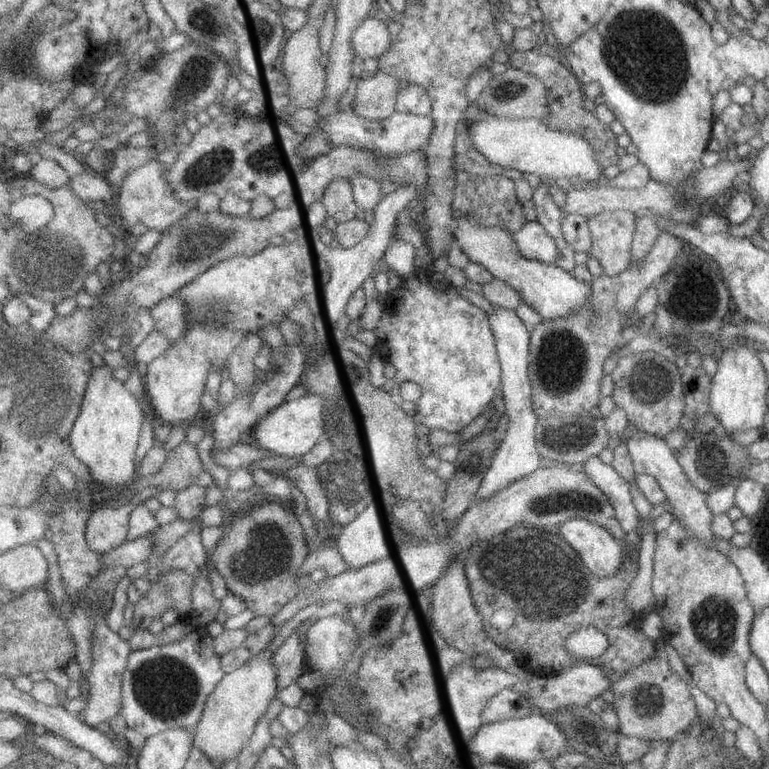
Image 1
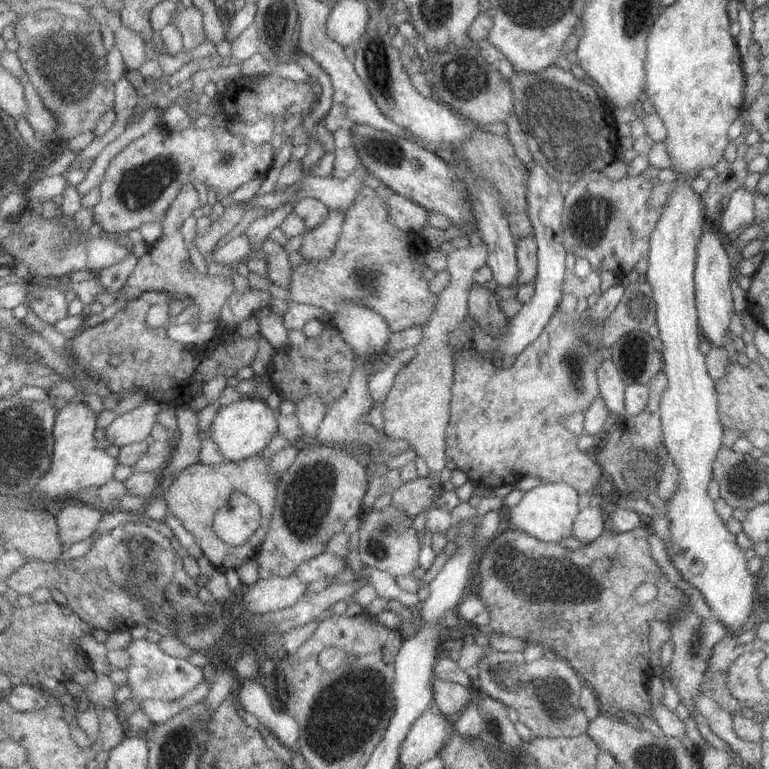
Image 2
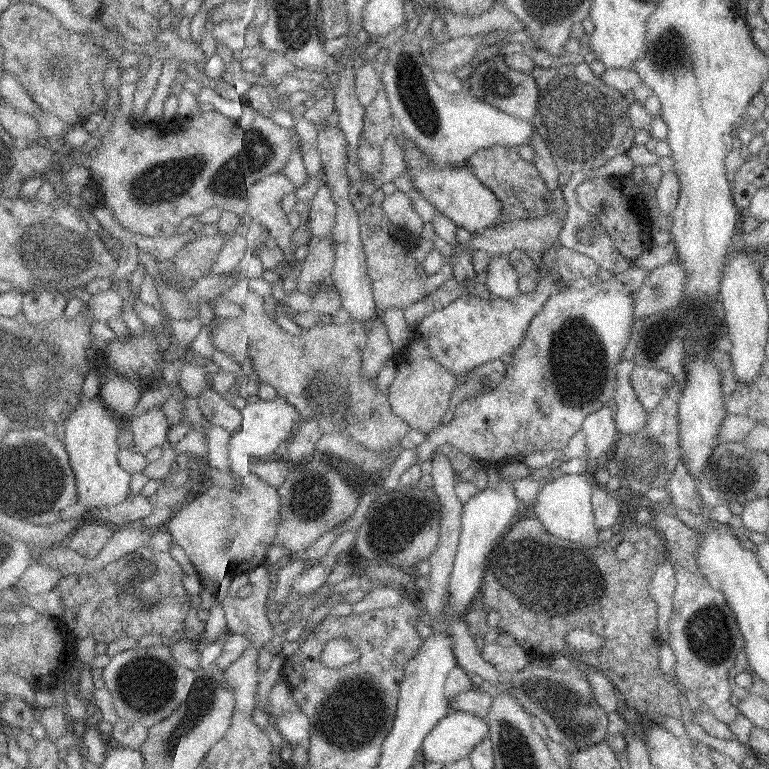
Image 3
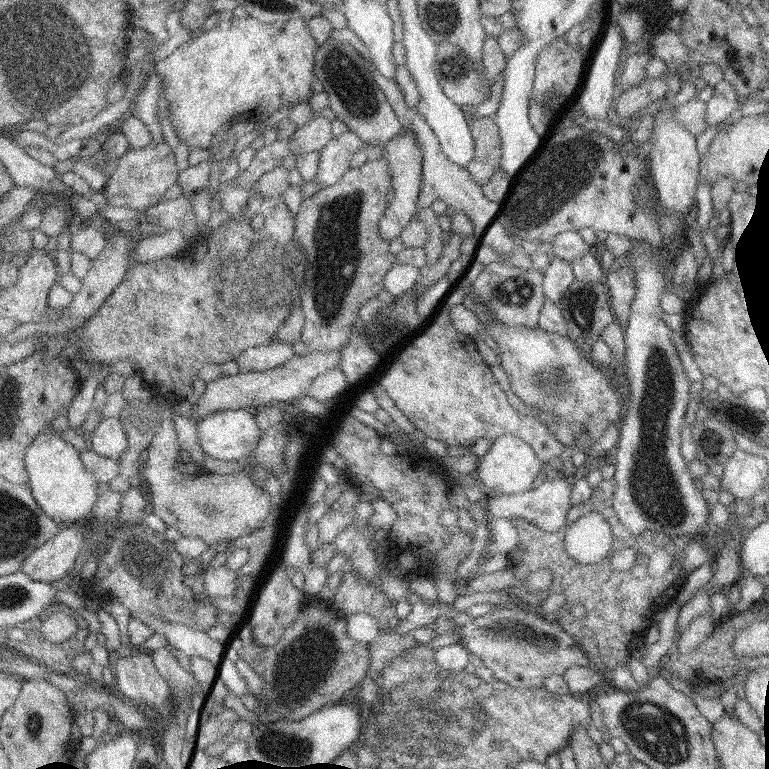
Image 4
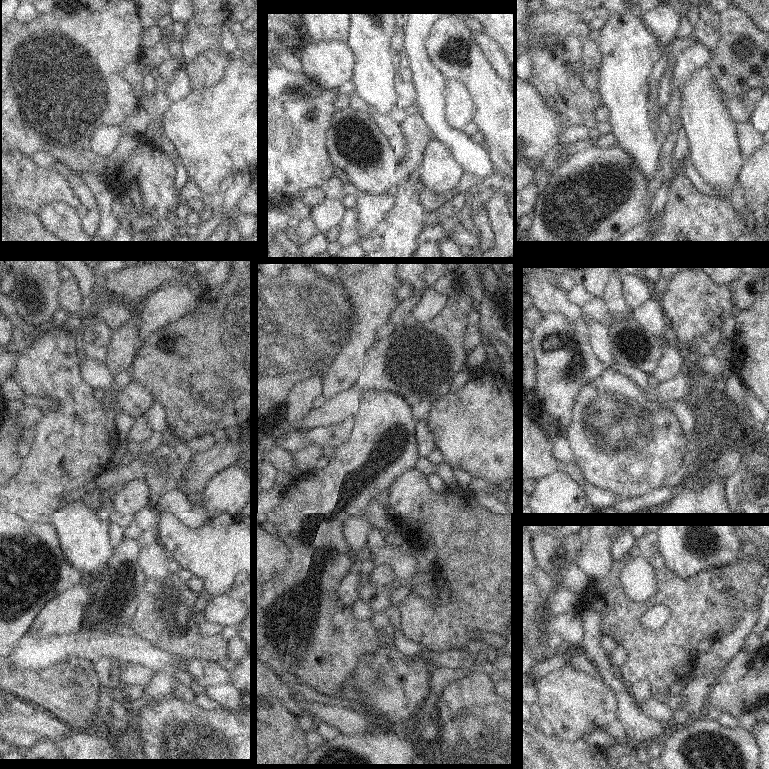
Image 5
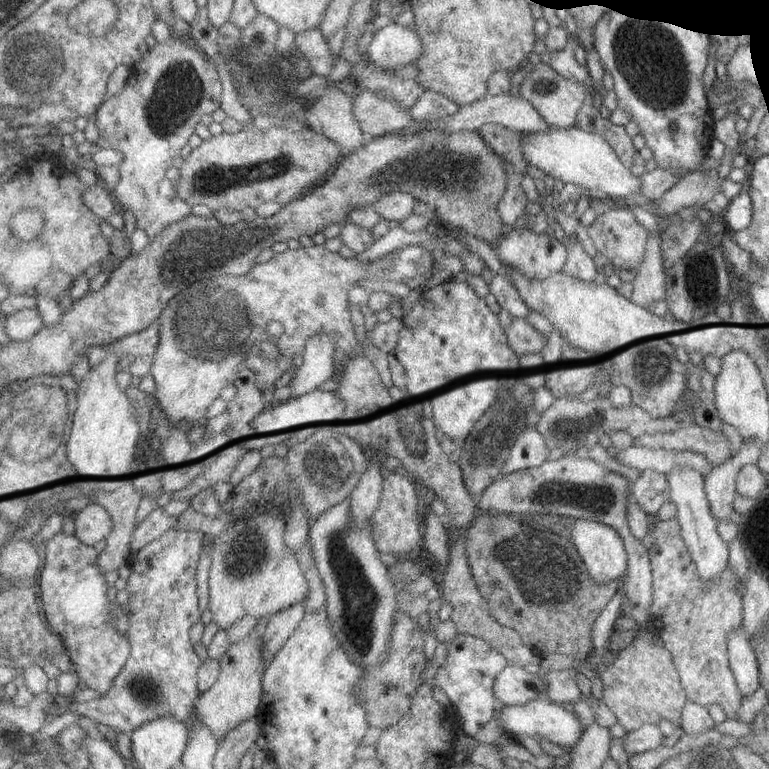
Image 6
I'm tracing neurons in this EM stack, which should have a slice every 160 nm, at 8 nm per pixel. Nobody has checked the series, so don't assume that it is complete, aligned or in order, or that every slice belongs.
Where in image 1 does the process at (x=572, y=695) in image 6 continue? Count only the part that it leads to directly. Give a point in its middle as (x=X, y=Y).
(x=581, y=685)

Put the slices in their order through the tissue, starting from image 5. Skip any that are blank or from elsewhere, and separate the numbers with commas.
5, 4, 2, 3, 1, 6

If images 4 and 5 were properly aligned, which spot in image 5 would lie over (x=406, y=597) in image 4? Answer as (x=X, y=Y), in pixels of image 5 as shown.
(x=461, y=629)

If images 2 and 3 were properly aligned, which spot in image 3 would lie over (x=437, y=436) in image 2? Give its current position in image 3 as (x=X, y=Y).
(x=439, y=427)

